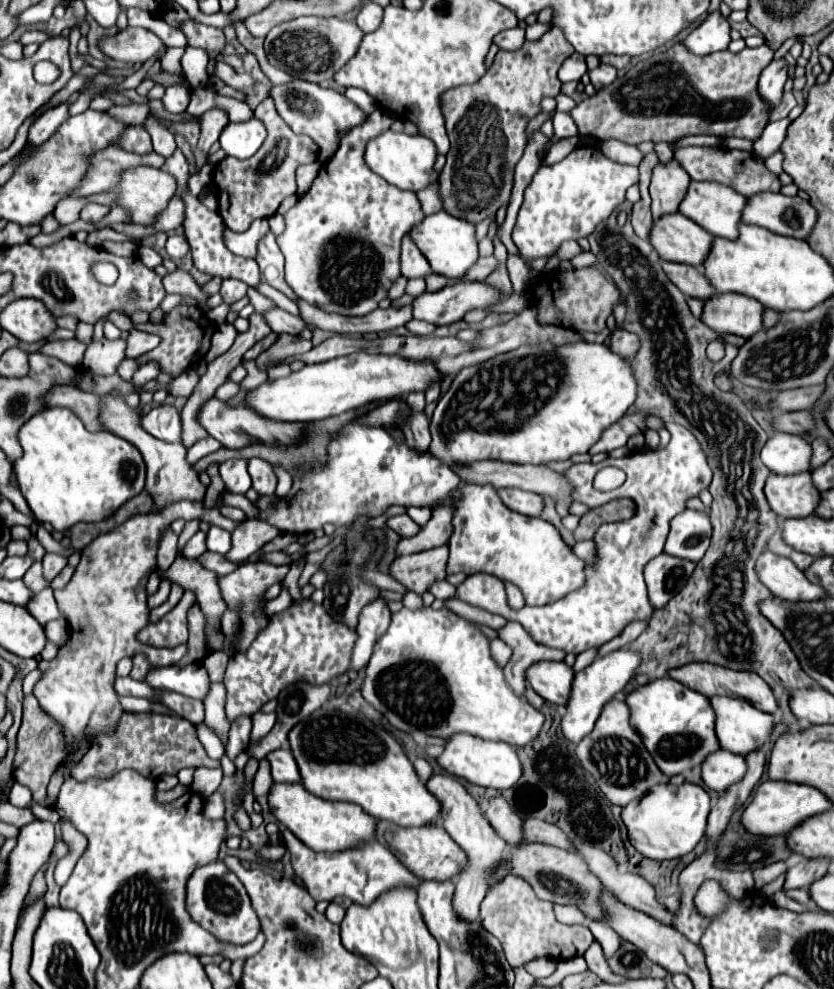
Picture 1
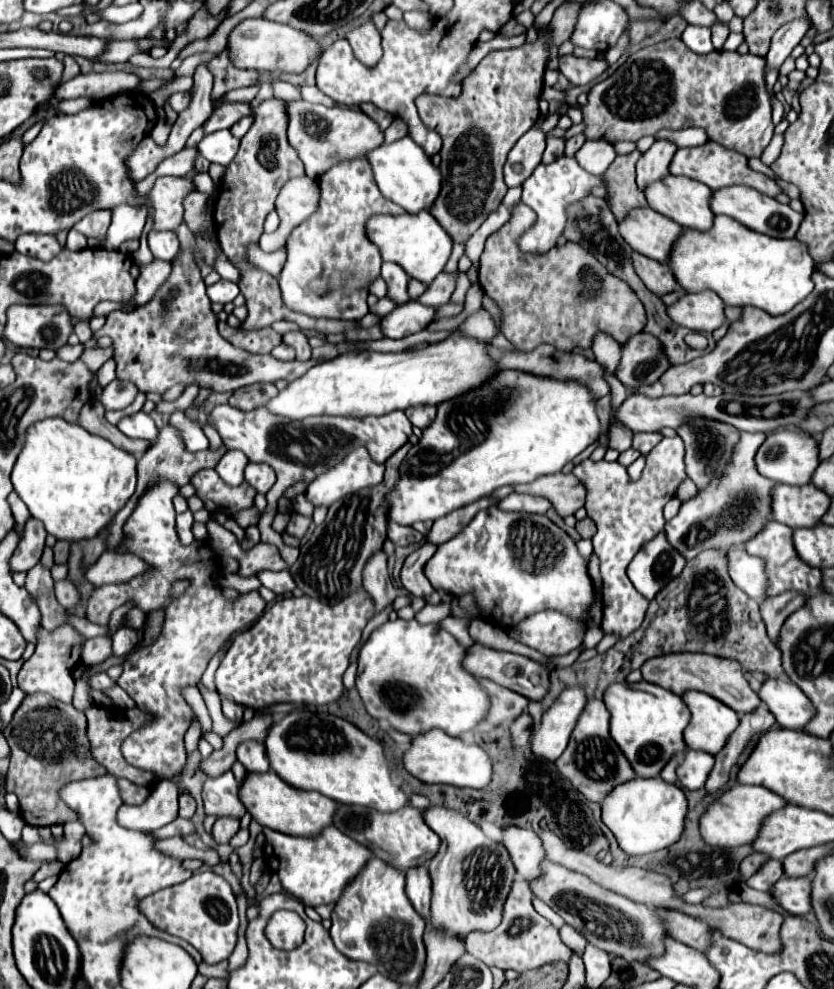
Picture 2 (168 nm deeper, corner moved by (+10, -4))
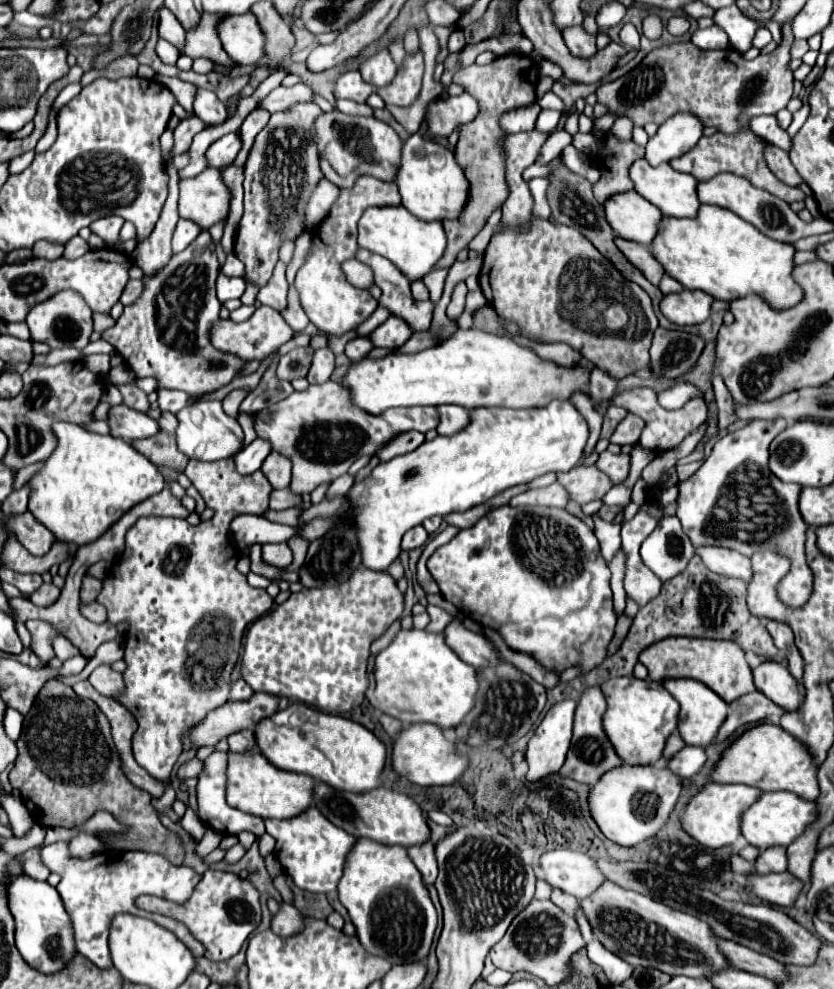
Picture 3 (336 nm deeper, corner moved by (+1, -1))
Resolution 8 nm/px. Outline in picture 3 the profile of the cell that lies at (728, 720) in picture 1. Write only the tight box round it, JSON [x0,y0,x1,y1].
[663,679,727,747]

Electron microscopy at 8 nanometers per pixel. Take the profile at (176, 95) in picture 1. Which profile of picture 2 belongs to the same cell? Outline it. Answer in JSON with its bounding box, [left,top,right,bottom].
[168,92,190,112]

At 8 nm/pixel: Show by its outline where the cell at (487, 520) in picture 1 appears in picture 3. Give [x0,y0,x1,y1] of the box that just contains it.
[427,505,617,673]

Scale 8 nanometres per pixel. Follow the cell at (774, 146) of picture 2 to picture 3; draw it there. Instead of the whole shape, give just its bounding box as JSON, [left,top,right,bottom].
[787,103,809,137]

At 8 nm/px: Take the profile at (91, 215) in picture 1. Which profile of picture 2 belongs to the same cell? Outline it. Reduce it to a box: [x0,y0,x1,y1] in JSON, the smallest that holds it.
[74,210,110,236]

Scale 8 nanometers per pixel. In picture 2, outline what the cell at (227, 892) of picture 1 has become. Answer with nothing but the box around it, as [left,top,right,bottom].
[140,870,240,964]

